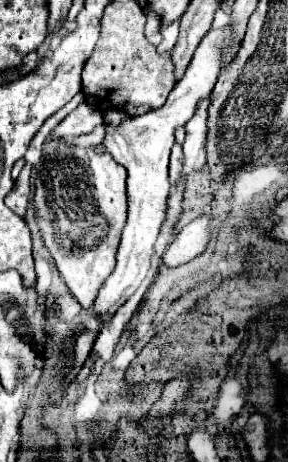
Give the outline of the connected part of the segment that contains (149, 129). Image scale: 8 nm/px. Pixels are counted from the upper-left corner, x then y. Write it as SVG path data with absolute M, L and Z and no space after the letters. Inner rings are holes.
M220 28L220 30L208 32L202 38L202 42L194 54L194 60L192 60L190 68L186 70L184 80L174 86L174 90L170 92L170 96L162 108L156 108L154 112L148 112L142 116L124 118L118 126L106 124L104 146L112 154L112 158L128 170L128 222L122 230L122 240L120 240L118 254L116 254L116 268L108 276L108 280L102 284L102 288L94 300L94 306L92 306L92 310L96 314L96 324L90 330L82 328L82 332L76 336L76 340L72 344L74 358L70 360L70 370L64 374L64 384L54 394L50 394L50 398L48 398L50 404L56 404L62 400L64 386L68 386L76 378L80 368L84 366L84 360L90 356L94 340L100 334L100 330L116 316L116 312L126 304L126 300L138 290L142 280L148 276L148 270L152 266L158 230L160 230L160 226L164 222L164 214L166 214L166 200L170 194L168 156L170 156L170 148L174 144L174 128L184 126L190 120L190 116L194 116L194 108L196 108L198 100L202 96L206 96L206 92L212 92L212 88L218 80L218 52L222 46L226 46L228 36L230 36L230 30Z

